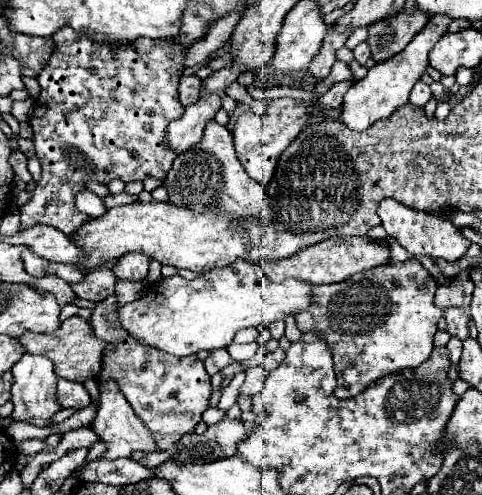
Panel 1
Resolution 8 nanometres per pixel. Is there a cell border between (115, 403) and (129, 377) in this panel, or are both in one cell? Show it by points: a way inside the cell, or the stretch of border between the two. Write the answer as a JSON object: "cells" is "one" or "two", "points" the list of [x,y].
{"cells":"two","points":[[99,378],[112,379],[112,381],[119,385],[121,392],[135,411],[137,418],[144,422],[147,430],[151,431],[155,441]]}

